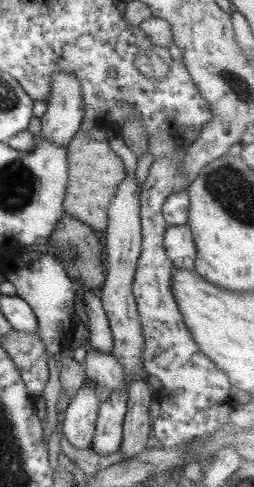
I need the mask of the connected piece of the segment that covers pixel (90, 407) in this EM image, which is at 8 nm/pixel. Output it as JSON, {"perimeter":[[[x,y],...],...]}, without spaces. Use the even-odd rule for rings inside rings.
{"perimeter":[[[84,384],[74,394],[74,398],[62,413],[60,429],[78,450],[92,446],[93,437],[96,434],[98,405],[100,405],[100,400],[98,400],[96,388]]]}

